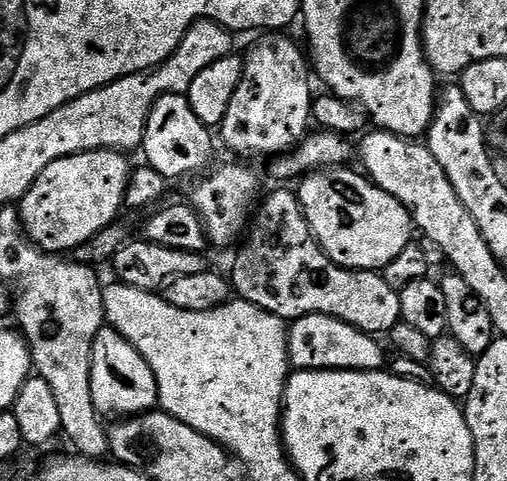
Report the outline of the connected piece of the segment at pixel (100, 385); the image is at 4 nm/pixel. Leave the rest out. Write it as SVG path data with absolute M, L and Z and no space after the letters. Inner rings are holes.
M110 326L102 328L93 342L91 389L95 409L107 418L139 416L142 412L152 411L159 402L157 378L153 378L149 362L145 362L138 350Z

